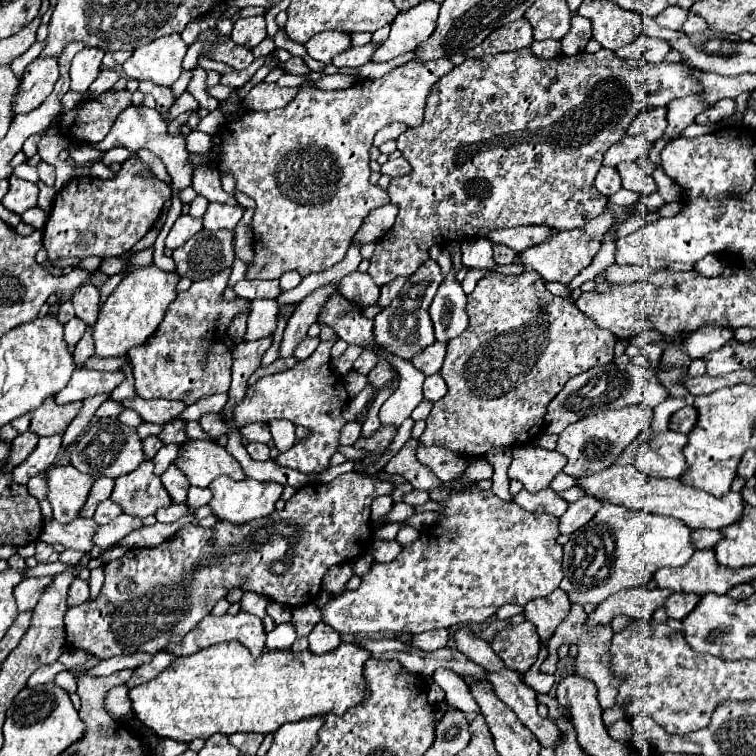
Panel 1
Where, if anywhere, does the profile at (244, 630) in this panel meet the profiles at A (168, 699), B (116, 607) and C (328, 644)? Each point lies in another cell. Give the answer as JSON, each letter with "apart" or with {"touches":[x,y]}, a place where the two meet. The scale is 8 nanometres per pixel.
{"A":{"touches":[225,641]},"B":{"touches":[188,632]},"C":"apart"}

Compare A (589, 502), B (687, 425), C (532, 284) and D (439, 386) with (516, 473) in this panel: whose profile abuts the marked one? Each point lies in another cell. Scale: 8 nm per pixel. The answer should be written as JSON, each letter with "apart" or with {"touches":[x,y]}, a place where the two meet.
{"A":"apart","B":"apart","C":{"touches":[521,444]},"D":"apart"}

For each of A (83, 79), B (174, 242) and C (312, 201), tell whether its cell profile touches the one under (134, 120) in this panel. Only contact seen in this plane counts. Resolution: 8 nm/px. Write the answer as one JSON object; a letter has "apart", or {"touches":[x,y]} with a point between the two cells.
{"A":"apart","B":{"touches":[170,229]},"C":{"touches":[189,162]}}

